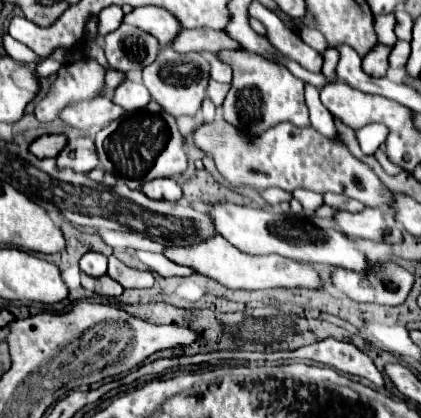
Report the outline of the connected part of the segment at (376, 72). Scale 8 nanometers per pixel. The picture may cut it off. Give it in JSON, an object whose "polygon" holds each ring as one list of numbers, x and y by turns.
{"polygon":[[374,46,362,60,362,68,368,76,374,76,374,78,382,78,386,76,386,70,388,70,388,54,390,54,390,48,388,46]]}

